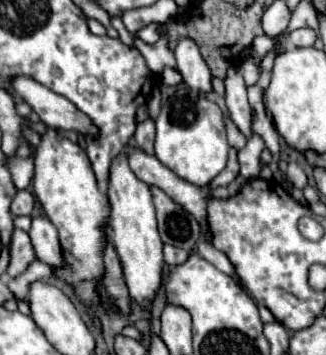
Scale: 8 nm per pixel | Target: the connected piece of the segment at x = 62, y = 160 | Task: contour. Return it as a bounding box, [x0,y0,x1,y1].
[33,127,109,307]

